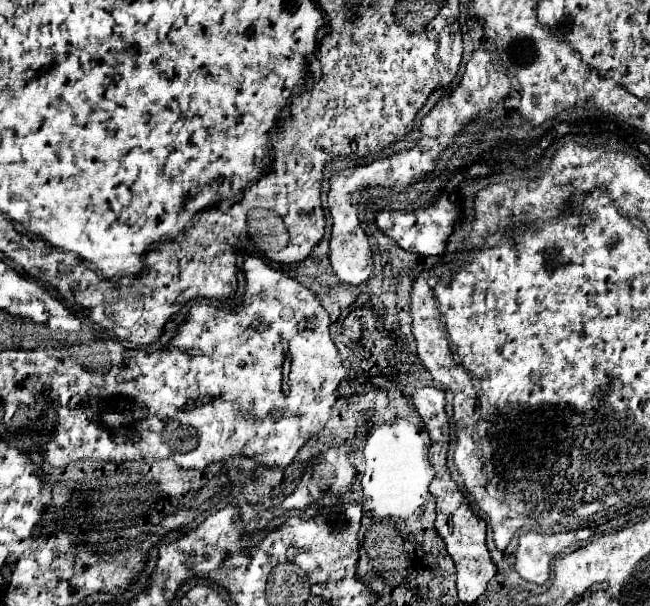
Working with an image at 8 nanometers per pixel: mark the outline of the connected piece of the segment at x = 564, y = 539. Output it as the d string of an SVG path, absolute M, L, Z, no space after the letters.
M537 534L519 536L515 552L515 570L527 582L543 584L551 572L551 560L573 544L573 534Z

